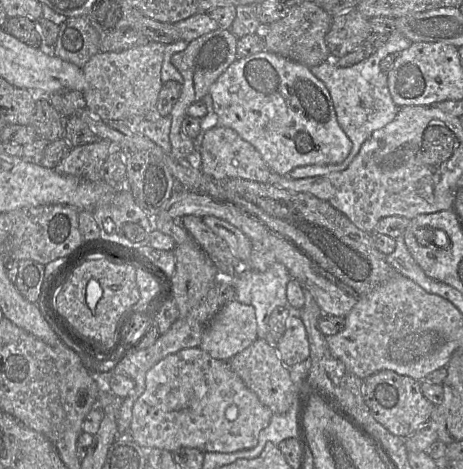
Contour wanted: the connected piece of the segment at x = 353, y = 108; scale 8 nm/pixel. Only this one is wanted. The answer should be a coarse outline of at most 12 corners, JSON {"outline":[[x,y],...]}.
{"outline":[[397,30],[350,66],[310,70],[327,87],[352,149],[345,170],[375,130],[397,115],[380,62],[413,42]]}

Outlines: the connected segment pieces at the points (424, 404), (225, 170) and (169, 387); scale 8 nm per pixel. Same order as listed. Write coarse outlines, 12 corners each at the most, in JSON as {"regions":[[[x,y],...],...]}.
{"regions":[[[392,370],[364,379],[375,420],[407,438],[435,405],[420,381]],[[231,128],[206,131],[201,170],[268,183],[258,150]],[[200,347],[145,376],[146,450],[255,447],[271,409]]]}

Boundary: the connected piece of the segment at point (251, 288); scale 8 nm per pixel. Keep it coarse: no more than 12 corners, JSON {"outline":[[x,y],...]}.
{"outline":[[242,263],[223,280],[236,300],[254,307],[258,338],[266,339],[273,310],[288,305],[287,268],[264,272]]}

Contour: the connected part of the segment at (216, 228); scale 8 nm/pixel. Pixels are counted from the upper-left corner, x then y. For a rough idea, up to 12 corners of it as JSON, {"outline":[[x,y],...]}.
{"outline":[[215,216],[203,222],[247,263],[251,240],[237,227]]}

